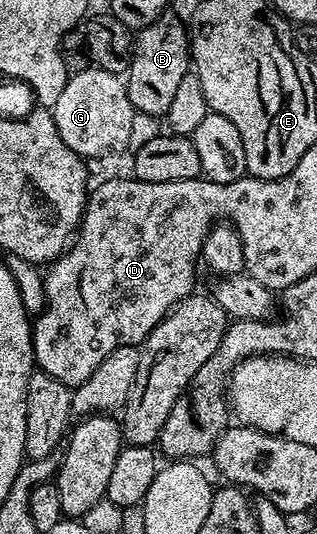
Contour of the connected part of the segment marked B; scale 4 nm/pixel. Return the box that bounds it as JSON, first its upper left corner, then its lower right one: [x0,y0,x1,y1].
[126,17,190,116]

